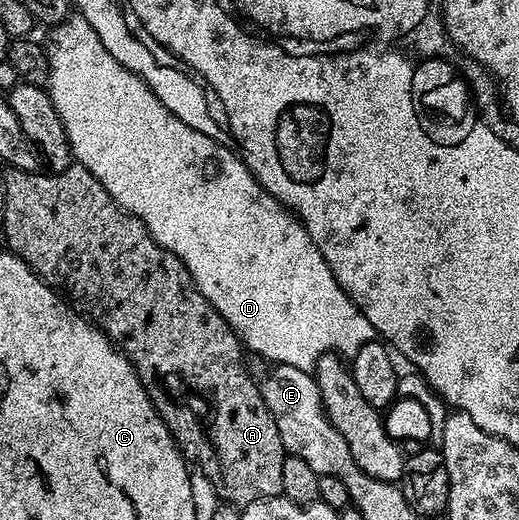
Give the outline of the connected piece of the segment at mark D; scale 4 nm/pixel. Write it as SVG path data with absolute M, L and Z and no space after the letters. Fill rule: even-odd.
M70 16L59 25L52 27L48 33L49 85L47 89L55 104L55 112L59 112L59 120L63 120L63 124L67 128L67 140L73 149L76 165L87 168L87 172L91 172L91 176L95 176L95 180L99 180L99 184L103 184L103 188L107 188L109 195L128 214L135 215L149 229L151 236L163 249L179 256L179 260L183 260L183 264L187 268L187 272L191 272L193 282L199 288L199 292L213 305L215 312L219 312L219 316L223 316L223 320L227 320L227 324L241 339L246 351L254 350L255 353L262 354L269 364L290 366L313 372L316 371L317 362L324 354L332 352L338 356L352 356L357 353L359 348L363 348L363 344L374 341L375 335L371 328L371 320L367 320L367 316L363 316L363 312L350 300L347 292L339 284L339 280L335 280L327 260L323 260L323 252L319 252L319 248L315 248L315 240L311 240L301 219L261 187L255 180L255 176L245 167L244 158L238 156L222 142L217 142L211 136L203 136L203 132L183 124L183 120L179 120L179 116L175 116L166 108L163 100L159 100L159 96L155 96L155 92L151 92L151 88L141 77L135 72L131 72L123 64L119 64L119 60L115 60L115 56L111 56L111 52L107 52L107 48L103 48L103 40L99 40L95 28L91 28L91 24L87 24L85 18Z

